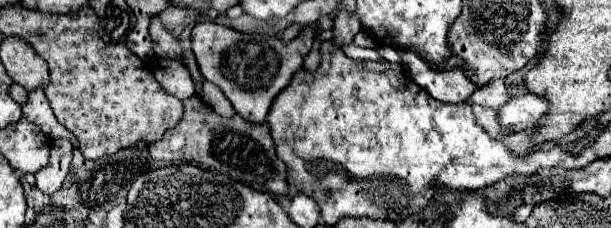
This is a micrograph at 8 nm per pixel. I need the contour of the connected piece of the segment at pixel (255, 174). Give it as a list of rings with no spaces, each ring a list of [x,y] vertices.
[[[191,97],[183,101],[185,113],[175,129],[167,131],[163,139],[149,143],[149,155],[155,161],[185,161],[199,163],[209,169],[217,169],[229,175],[233,181],[239,181],[251,189],[271,193],[271,195],[287,195],[287,165],[279,161],[275,153],[273,139],[269,135],[267,123],[251,123],[239,115],[229,119],[219,117],[213,109],[209,109],[199,97]]]

